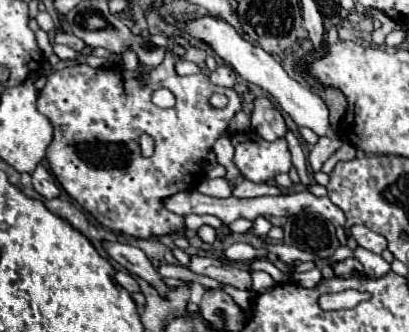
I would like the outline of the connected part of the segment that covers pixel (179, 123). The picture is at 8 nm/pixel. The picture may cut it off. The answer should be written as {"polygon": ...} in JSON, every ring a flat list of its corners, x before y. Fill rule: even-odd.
{"polygon":[[166,51,166,59,162,61,160,69,154,69,150,75,144,75,142,69,138,69,138,73,130,73,118,67,94,69,88,63,78,63,74,67,54,71,40,91,38,111,46,115,54,127,54,141,50,143,46,153,52,173,70,197,74,197,106,229,112,229,116,233,148,239,182,229,184,217,164,209,162,199,184,189,196,189,196,185,200,185,200,181,204,179,204,153,208,153,214,141,228,129,234,113,240,111,240,97,234,89,210,83,204,73,180,77,174,71,174,63,176,57,170,51],[162,87,170,89,176,97,176,105,170,109,160,109,152,103,152,93],[212,93,224,93,230,101,228,107,210,107,208,97],[142,133,148,133,154,139,154,155,148,159,140,155,138,137]]}

